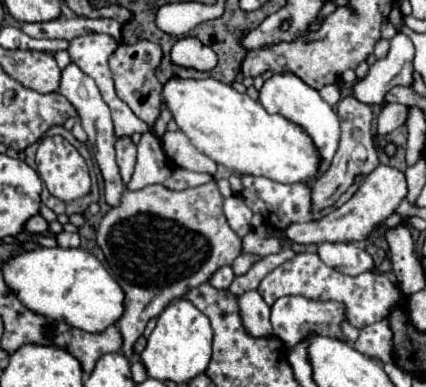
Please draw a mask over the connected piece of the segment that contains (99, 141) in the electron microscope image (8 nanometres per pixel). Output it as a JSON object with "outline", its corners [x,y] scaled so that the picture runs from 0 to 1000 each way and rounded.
{"outline":[[[160,165],[150,181],[146,181],[146,207],[141,207],[141,243],[183,284],[183,300],[188,300],[188,315],[192,315],[192,331],[202,336],[207,346],[207,367],[216,377],[216,393],[225,403],[225,419],[235,429],[235,444],[239,444],[239,460],[244,460],[244,512],[258,532],[277,527],[282,517],[282,501],[291,491],[291,475],[286,475],[286,460],[282,460],[282,444],[277,444],[277,424],[272,424],[272,388],[268,388],[268,367],[272,367],[272,351],[268,351],[268,326],[263,326],[263,305],[258,305],[258,279],[254,269],[239,258],[239,243],[225,222],[225,212],[202,196],[178,165]]]}

